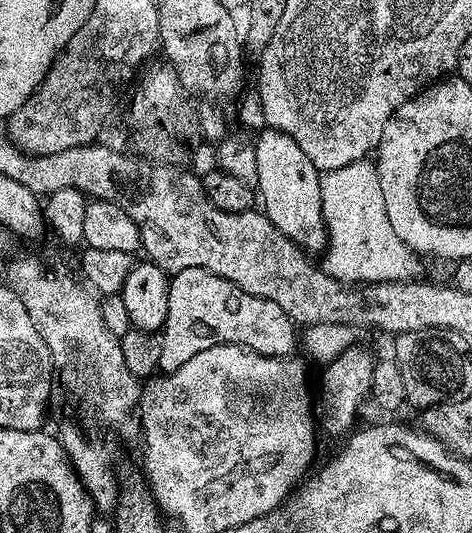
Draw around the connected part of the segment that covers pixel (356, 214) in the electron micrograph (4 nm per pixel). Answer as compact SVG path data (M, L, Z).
M370 159L348 163L348 167L323 172L321 179L322 217L326 221L327 239L326 274L343 283L407 280L416 254L396 235L388 220L377 164Z

